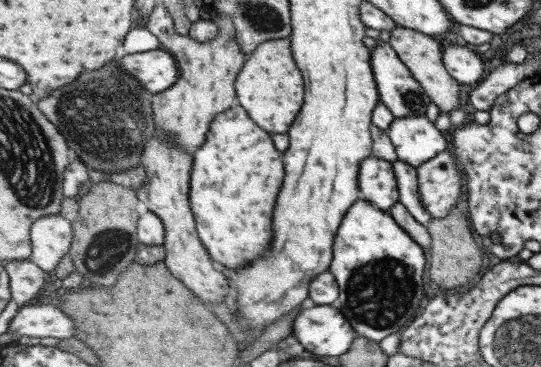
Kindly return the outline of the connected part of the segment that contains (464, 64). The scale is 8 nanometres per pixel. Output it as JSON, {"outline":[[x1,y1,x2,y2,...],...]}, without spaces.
{"outline":[[466,43,445,44,443,56,447,70,460,83,471,84,481,78,483,74,481,60,467,50]]}

